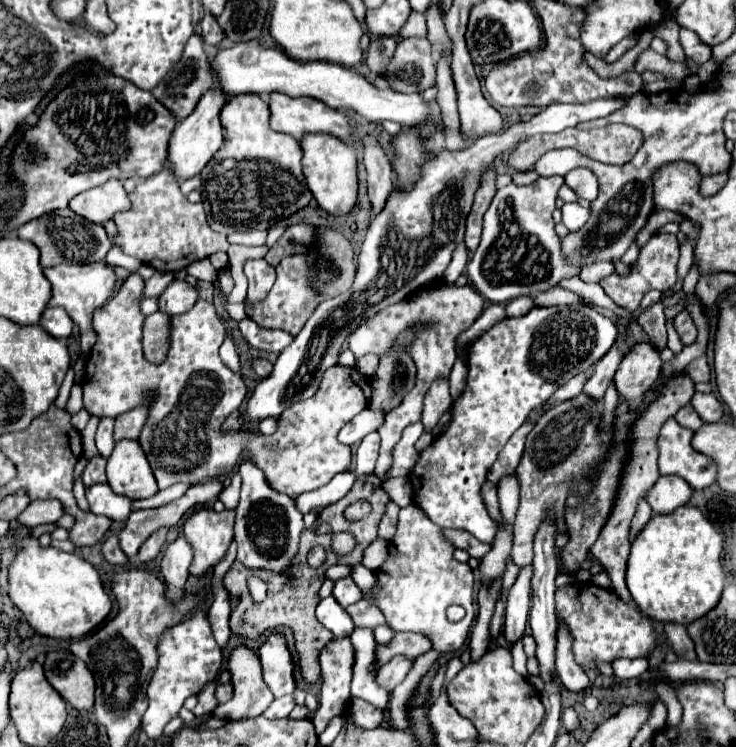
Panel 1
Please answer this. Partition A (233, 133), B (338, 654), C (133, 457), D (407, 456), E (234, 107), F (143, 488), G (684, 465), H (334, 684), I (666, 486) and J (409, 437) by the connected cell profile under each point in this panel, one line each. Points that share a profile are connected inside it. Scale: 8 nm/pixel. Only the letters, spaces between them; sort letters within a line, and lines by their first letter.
A E
B H
C F
D J
G
I

